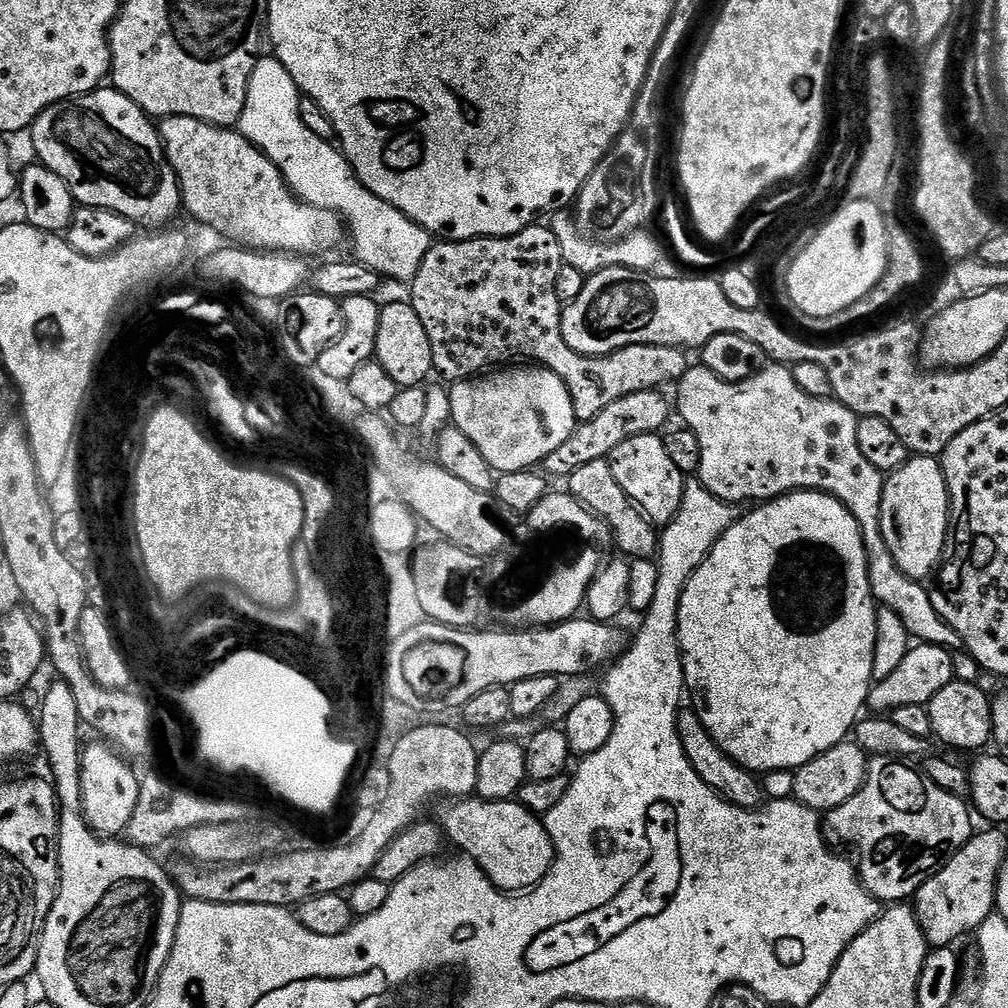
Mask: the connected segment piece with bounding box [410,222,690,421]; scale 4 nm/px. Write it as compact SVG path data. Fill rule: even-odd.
M540 222L533 223L531 228L524 228L513 236L479 236L476 240L444 240L443 242L433 243L432 249L426 254L426 258L422 258L422 266L418 266L418 274L410 282L410 288L412 288L410 303L414 314L418 314L418 319L422 321L422 327L426 330L426 338L430 338L430 354L432 355L432 366L435 375L437 377L440 375L442 379L448 380L444 382L471 380L495 369L497 366L511 365L513 362L519 361L516 360L519 356L525 356L528 359L525 361L542 368L549 368L551 372L558 374L558 378L562 378L562 382L574 402L576 419L582 421L594 418L594 414L602 414L602 410L606 410L606 406L610 406L610 402L618 402L618 398L626 398L626 394L660 390L665 387L663 384L675 385L676 381L682 378L682 374L686 374L686 370L690 366L689 353L682 348L635 344L634 346L626 346L617 352L612 352L608 356L583 356L574 350L570 350L570 346L566 346L566 342L560 333L562 305L558 294L554 294L554 278L558 278L558 270L563 263L564 259L562 258L562 250L558 246L558 238L554 238L551 227L544 225L543 228Z

